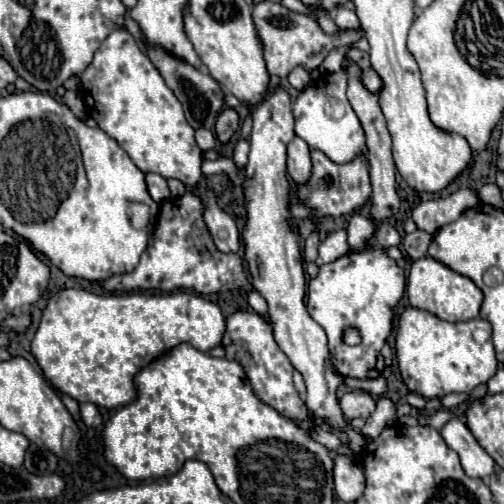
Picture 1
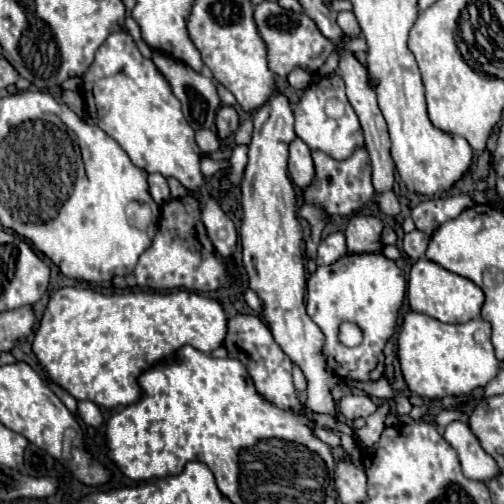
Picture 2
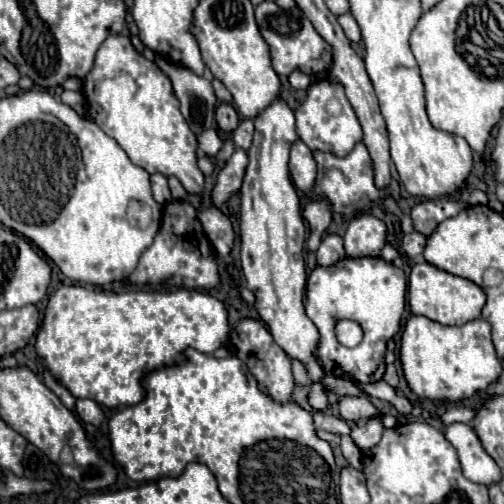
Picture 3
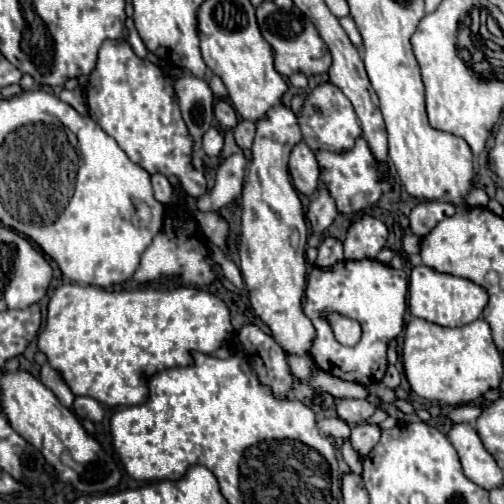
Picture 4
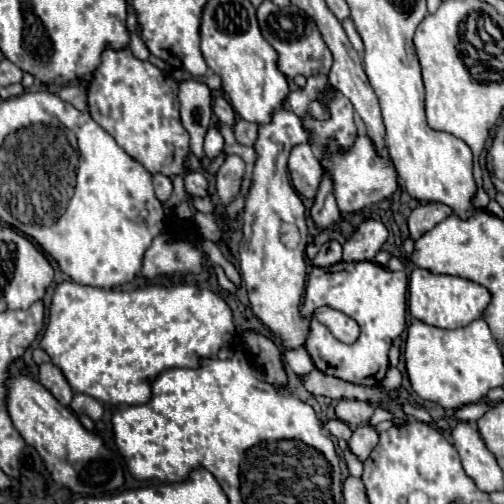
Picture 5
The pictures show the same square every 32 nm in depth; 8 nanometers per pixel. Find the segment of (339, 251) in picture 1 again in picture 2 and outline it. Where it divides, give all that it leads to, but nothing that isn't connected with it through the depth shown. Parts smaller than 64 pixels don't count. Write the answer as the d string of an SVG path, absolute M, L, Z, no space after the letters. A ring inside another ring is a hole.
M336 232L326 236L320 246L318 246L318 254L316 254L316 264L324 266L324 264L334 264L336 260L340 260L346 254L346 240L344 234Z

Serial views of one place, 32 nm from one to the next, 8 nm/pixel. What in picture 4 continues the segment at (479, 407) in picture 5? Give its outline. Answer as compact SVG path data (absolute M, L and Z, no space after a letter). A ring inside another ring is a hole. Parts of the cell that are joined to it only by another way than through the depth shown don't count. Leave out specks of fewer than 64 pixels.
M466 404L466 406L456 406L450 412L450 420L452 422L466 422L466 424L474 424L476 418L482 414L482 406L474 406L474 404Z

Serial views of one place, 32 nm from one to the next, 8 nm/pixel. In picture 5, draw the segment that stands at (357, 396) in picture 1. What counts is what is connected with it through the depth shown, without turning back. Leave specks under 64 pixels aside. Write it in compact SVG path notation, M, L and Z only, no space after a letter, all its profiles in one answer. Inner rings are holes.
M340 400L334 410L336 410L336 418L352 428L368 424L374 414L374 406L360 400Z

